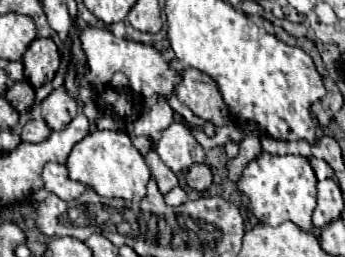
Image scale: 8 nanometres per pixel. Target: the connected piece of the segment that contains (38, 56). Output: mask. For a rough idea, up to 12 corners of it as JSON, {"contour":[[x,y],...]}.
{"contour":[[37,37],[23,55],[27,81],[51,83],[61,63],[53,39]]}

